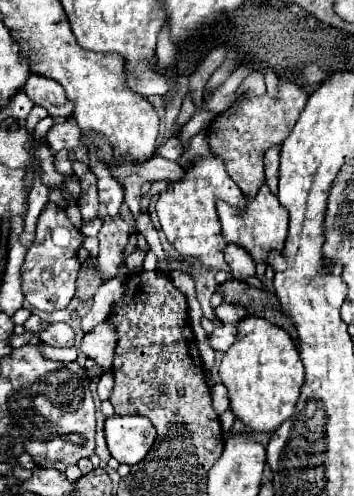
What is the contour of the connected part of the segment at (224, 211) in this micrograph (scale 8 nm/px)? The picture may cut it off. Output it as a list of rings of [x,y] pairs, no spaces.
[[[266,184],[258,190],[258,194],[254,198],[248,198],[246,206],[240,210],[228,206],[226,202],[216,202],[216,208],[218,208],[218,218],[222,222],[224,240],[246,248],[256,262],[266,260],[270,250],[284,248],[284,240],[286,240],[286,232],[288,232],[288,210],[284,210],[284,206],[280,206],[278,198],[268,190]]]

